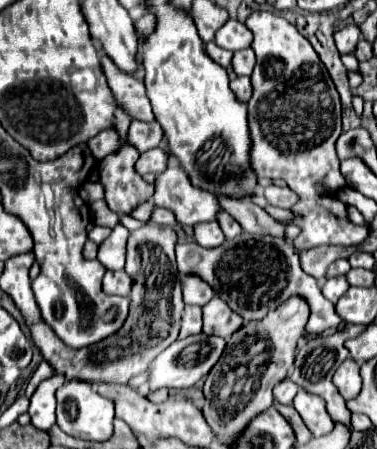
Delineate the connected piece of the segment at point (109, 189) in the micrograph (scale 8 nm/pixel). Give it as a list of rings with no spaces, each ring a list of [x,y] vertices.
[[[117,106],[117,112],[115,112],[115,130],[119,132],[121,148],[119,148],[119,152],[113,152],[111,156],[105,156],[99,162],[99,182],[105,188],[105,202],[117,214],[129,214],[137,204],[141,204],[145,200],[151,200],[151,196],[153,196],[153,186],[147,184],[135,172],[135,162],[139,158],[139,150],[135,150],[135,146],[127,144],[127,126],[131,124],[131,120],[133,118],[127,114],[127,110],[123,110],[121,106]]]

